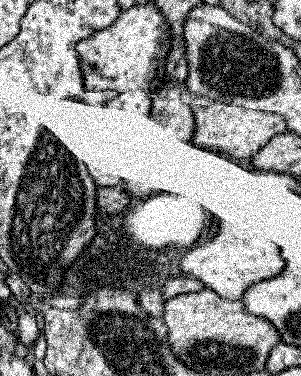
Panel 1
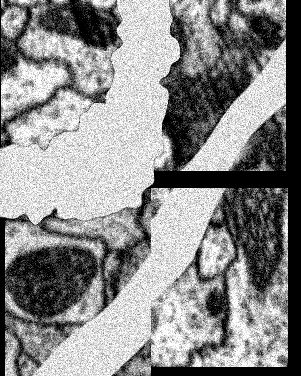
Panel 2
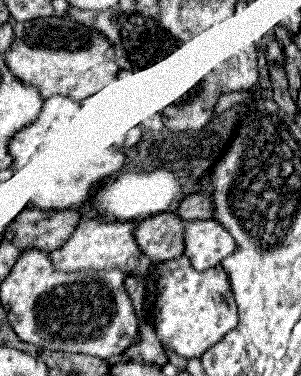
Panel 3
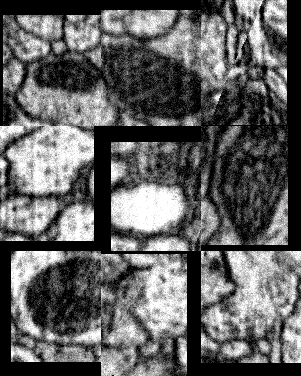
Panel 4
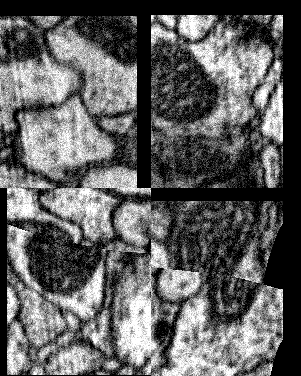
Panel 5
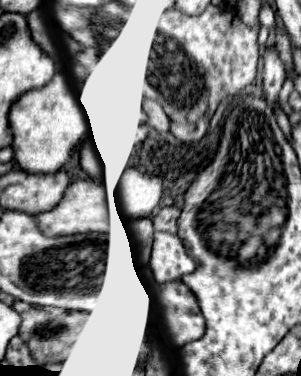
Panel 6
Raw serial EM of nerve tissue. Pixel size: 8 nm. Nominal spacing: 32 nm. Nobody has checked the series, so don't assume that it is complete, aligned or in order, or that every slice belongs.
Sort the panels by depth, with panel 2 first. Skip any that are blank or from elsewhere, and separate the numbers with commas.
2, 5, 4, 1, 3, 6

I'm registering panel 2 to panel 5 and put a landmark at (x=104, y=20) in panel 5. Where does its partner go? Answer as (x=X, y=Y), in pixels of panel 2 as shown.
(x=64, y=12)

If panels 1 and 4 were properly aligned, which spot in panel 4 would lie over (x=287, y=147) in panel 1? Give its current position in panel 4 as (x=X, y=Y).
(x=30, y=222)

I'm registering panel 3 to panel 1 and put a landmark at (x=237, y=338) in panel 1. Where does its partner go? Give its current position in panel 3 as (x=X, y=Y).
(x=47, y=55)

